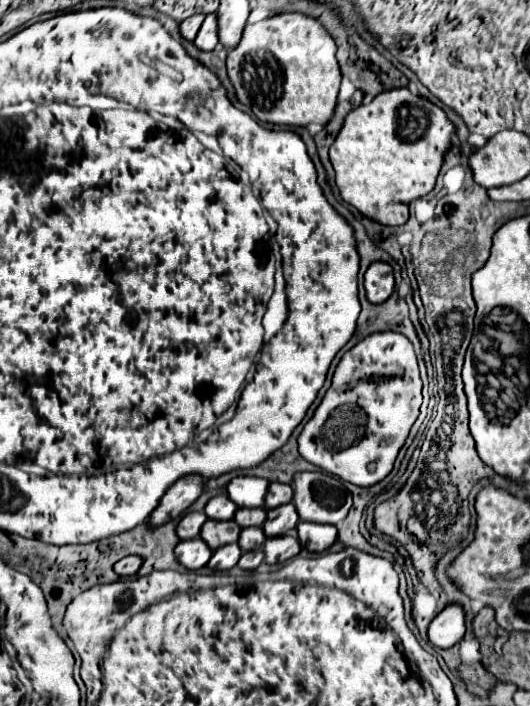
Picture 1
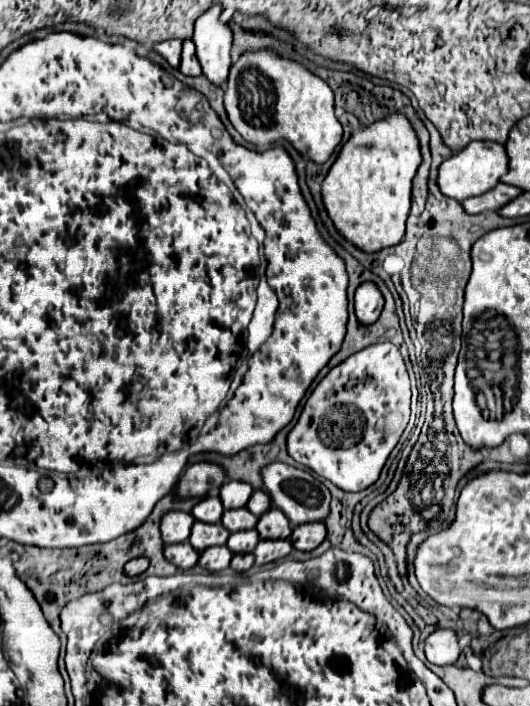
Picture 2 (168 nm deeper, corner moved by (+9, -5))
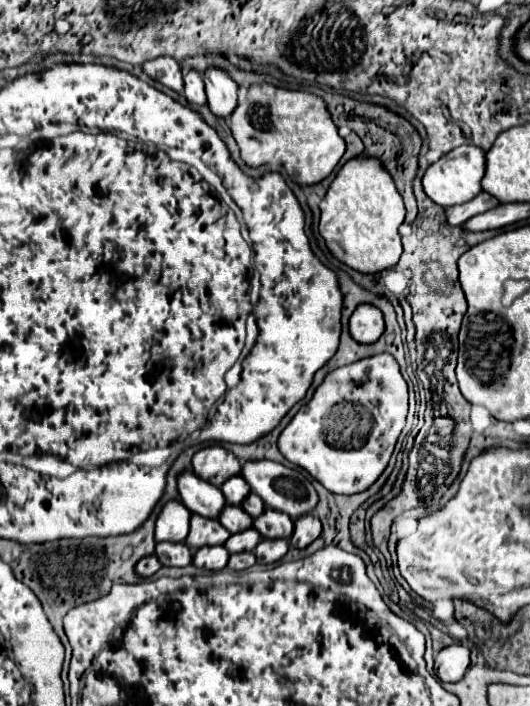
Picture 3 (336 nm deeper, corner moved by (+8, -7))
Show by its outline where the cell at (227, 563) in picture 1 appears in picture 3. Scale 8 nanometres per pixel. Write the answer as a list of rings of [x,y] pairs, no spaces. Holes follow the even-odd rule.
[[[216,545],[216,547],[204,547],[198,549],[194,555],[194,565],[200,569],[208,569],[208,571],[220,571],[228,565],[228,557],[230,553],[226,551],[226,547]]]

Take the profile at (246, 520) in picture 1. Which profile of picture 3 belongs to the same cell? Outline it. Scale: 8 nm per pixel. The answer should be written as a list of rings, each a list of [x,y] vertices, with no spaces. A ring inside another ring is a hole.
[[[226,505],[224,511],[220,513],[218,521],[230,531],[230,533],[238,533],[238,531],[244,531],[248,527],[252,527],[252,517],[248,513],[244,513],[242,507],[236,507],[236,505]]]

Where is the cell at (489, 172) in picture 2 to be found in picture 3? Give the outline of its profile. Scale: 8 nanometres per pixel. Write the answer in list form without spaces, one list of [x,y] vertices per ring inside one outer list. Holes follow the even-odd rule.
[[[474,145],[456,147],[452,153],[444,155],[440,161],[432,163],[422,179],[426,195],[436,201],[440,207],[452,207],[470,201],[482,191],[482,177],[484,177],[484,149],[476,149]]]

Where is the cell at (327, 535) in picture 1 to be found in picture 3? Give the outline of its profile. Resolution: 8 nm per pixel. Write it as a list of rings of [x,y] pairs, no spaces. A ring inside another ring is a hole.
[[[304,515],[294,521],[294,533],[290,537],[290,545],[296,549],[306,549],[316,537],[322,533],[322,523],[314,515]]]

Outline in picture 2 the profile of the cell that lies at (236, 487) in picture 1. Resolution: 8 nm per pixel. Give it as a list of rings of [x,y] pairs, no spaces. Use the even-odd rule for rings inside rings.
[[[227,481],[221,487],[221,501],[225,509],[237,509],[237,507],[245,507],[245,503],[249,501],[253,493],[253,487],[249,483],[243,481]]]

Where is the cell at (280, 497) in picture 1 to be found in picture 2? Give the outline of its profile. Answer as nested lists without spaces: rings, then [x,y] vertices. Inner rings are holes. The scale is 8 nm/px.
[[[257,489],[257,491],[253,491],[253,495],[251,495],[251,499],[247,501],[247,509],[253,513],[253,515],[263,515],[263,511],[267,511],[271,507],[271,499],[267,499],[267,493],[265,491],[261,491],[261,489]]]

